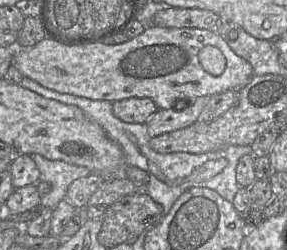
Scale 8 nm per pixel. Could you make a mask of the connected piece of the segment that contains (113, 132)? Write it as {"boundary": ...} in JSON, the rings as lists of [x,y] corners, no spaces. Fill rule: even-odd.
{"boundary":[[[23,77],[20,85],[46,99],[76,106],[89,119],[99,124],[107,136],[121,147],[126,164],[138,167],[149,174],[149,182],[144,191],[154,201],[162,205],[163,217],[169,213],[176,200],[190,188],[208,188],[216,191],[225,200],[233,202],[240,187],[236,180],[236,168],[241,157],[251,155],[252,148],[250,145],[227,146],[218,151],[202,154],[188,152],[157,153],[150,147],[151,137],[147,132],[146,124],[131,124],[120,121],[113,115],[113,103],[110,101],[90,100],[71,94],[58,93],[41,86],[28,77]]]}

